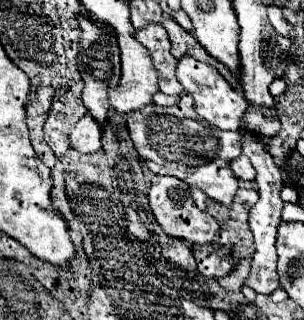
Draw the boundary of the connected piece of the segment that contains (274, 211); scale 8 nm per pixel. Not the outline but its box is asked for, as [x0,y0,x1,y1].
[240,132,282,294]

